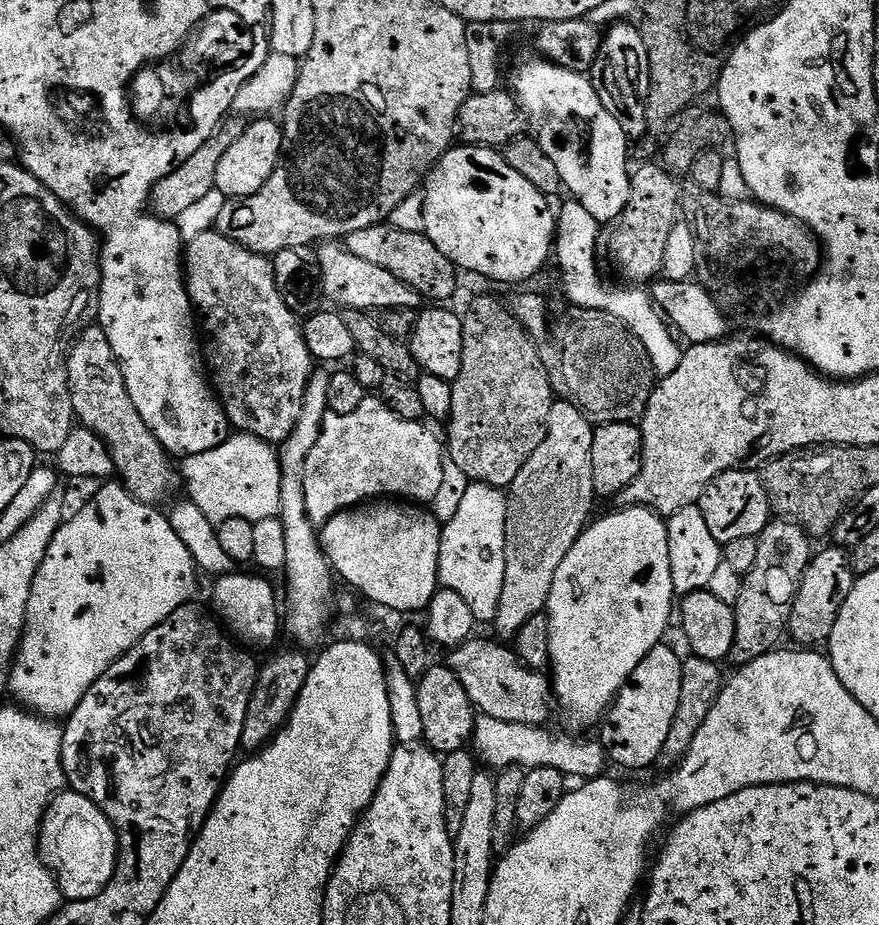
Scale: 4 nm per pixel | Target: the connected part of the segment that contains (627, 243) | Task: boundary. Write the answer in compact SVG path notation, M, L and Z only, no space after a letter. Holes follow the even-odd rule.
M644 162L640 169L631 173L630 202L626 210L615 221L612 237L607 237L606 248L612 251L612 260L624 271L625 281L652 282L663 273L662 258L666 255L666 242L670 230L678 223L681 185L677 177L656 162ZM655 163L655 164L652 164ZM656 276L656 277L655 277Z

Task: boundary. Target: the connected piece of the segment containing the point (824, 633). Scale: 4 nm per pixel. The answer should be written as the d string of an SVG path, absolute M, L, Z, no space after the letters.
M839 546L824 548L815 553L800 579L800 585L794 598L794 606L790 614L788 632L800 646L827 645L830 634L834 630L834 622L838 622L838 614L850 598L850 590L856 585L857 575L852 570L849 553Z

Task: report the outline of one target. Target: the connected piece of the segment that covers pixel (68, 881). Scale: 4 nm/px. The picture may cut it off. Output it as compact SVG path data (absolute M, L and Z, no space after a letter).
M65 790L48 803L40 819L40 857L60 881L65 901L89 900L114 878L120 860L120 839L106 814L84 792Z

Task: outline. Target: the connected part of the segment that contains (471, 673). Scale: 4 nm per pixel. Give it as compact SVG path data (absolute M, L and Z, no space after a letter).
M469 638L447 653L447 667L462 682L472 707L477 713L502 722L547 725L548 700L550 704L550 680L543 671L527 668L507 643Z

